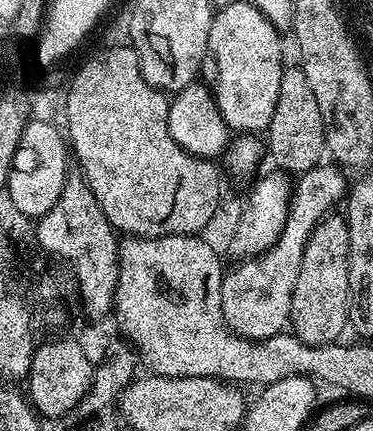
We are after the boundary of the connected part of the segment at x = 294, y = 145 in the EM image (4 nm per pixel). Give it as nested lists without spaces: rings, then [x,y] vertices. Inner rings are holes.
[[[285,67],[281,70],[279,99],[275,103],[275,115],[271,115],[271,123],[267,130],[267,153],[268,156],[269,153],[273,156],[272,164],[289,175],[311,171],[322,164],[326,156],[323,115],[319,115],[319,103],[315,103],[315,94],[311,92],[311,86],[307,84],[307,75],[303,75],[300,67]]]

